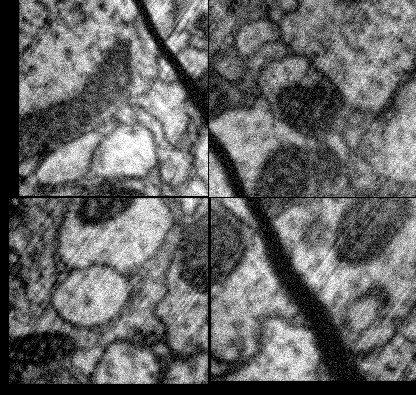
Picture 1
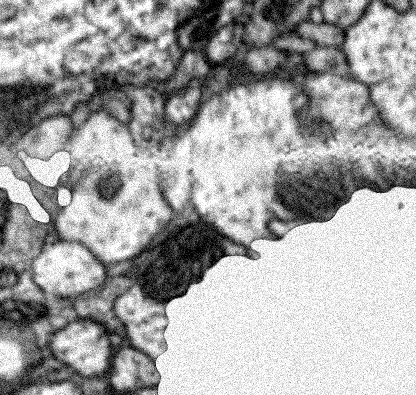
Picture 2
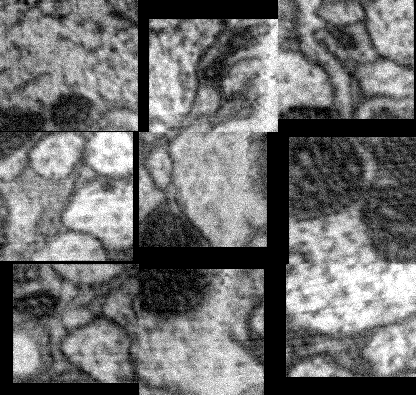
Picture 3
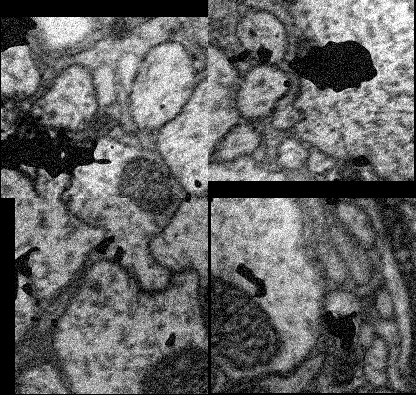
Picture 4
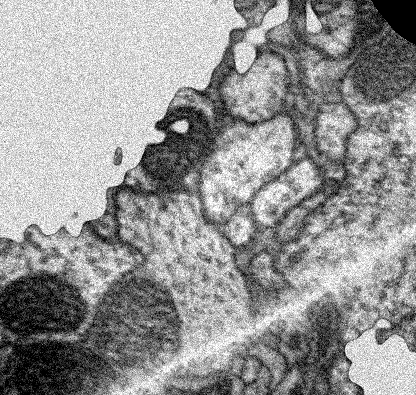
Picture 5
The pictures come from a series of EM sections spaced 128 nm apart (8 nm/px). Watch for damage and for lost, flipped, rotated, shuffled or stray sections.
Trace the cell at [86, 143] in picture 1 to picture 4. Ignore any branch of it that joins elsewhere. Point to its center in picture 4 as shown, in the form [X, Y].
[261, 36]

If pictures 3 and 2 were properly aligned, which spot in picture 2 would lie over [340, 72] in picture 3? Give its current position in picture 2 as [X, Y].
[323, 92]

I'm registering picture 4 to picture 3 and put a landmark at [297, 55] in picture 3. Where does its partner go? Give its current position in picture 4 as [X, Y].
[318, 303]

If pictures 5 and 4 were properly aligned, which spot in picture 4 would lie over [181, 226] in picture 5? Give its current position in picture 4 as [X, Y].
[203, 218]

